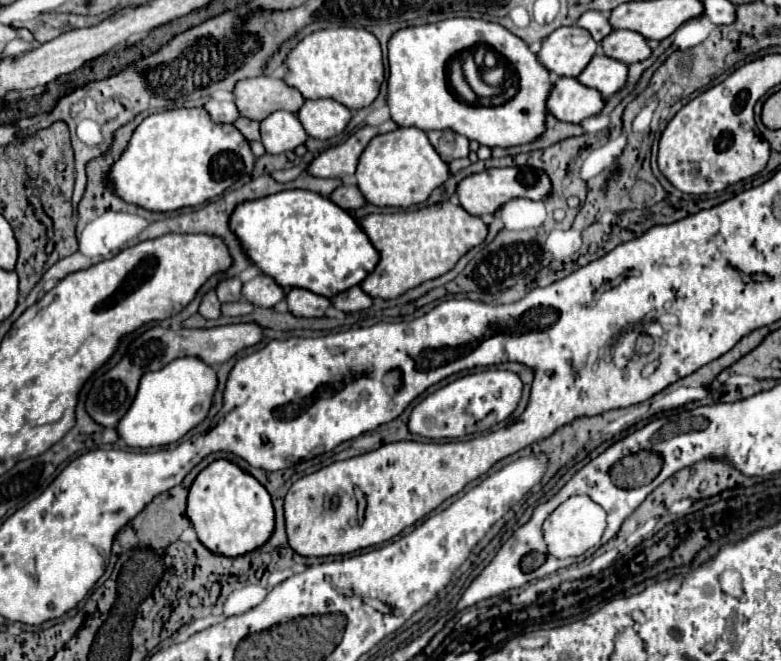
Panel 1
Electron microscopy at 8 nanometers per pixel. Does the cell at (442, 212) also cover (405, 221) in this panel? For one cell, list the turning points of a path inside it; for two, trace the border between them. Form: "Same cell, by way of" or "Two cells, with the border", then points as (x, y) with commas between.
Same cell, by way of (423, 219)

